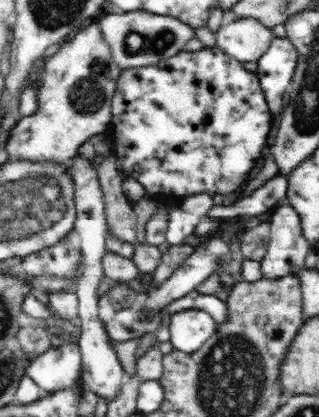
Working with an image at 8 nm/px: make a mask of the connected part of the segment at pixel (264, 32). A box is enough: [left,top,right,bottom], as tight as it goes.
[216,18,274,62]

